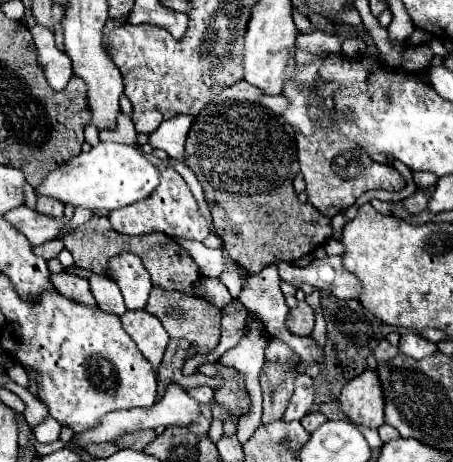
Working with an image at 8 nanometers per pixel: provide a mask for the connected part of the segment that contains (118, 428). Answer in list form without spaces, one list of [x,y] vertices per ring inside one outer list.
[[[170,384],[164,398],[160,402],[156,402],[150,408],[134,408],[134,410],[118,410],[118,412],[110,412],[106,414],[100,424],[96,428],[92,428],[90,432],[82,432],[74,436],[74,444],[76,446],[86,446],[90,442],[112,442],[118,436],[126,434],[126,432],[134,432],[134,430],[144,430],[144,428],[158,428],[158,426],[190,426],[200,418],[200,404],[190,398],[182,388],[178,388],[178,384]]]

